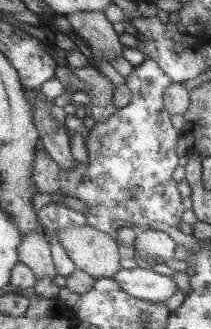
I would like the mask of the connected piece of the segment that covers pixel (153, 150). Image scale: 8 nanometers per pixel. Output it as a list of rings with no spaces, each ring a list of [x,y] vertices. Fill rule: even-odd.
[[[151,57],[125,77],[131,90],[129,104],[118,109],[103,122],[88,128],[86,147],[89,161],[75,166],[67,172],[45,152],[36,153],[33,179],[39,192],[71,196],[81,200],[87,208],[88,224],[109,235],[115,236],[119,228],[133,226],[136,231],[149,229],[151,222],[165,222],[179,230],[179,222],[185,214],[184,197],[179,192],[177,180],[173,178],[179,156],[180,132],[171,122],[171,113],[165,106],[164,94],[172,83],[172,77]]]

